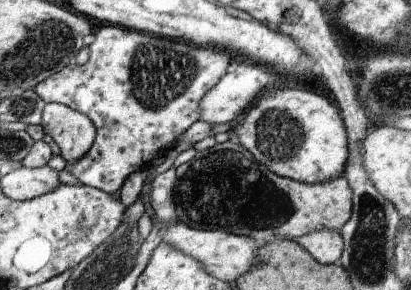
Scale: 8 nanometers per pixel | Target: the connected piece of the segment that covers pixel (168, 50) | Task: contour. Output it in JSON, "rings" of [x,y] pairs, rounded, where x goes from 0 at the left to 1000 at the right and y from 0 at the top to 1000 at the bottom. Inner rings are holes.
{"rings":[[[268,83],[243,86],[234,138],[217,166],[219,207],[204,228],[161,228],[146,252],[92,293],[85,317],[109,359],[151,355],[224,414],[236,452],[229,500],[197,552],[165,559],[158,583],[200,638],[273,672],[297,652],[319,600],[365,579],[394,517],[411,517],[462,434],[487,414],[489,341],[547,266],[574,210],[533,169],[375,131],[375,121]]]}

